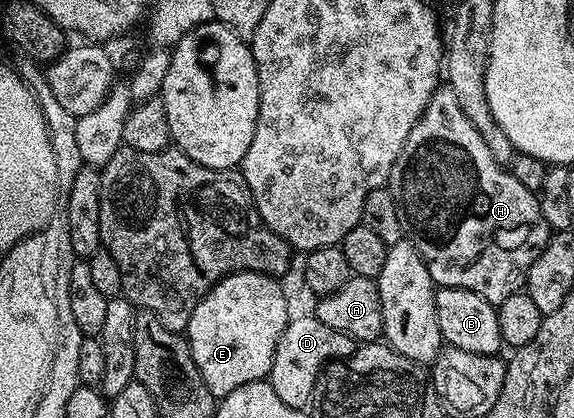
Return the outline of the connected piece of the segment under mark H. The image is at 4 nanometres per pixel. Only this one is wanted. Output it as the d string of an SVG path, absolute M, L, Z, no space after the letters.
M440 85L435 89L420 121L416 121L416 125L412 125L412 133L408 133L408 141L404 141L404 149L400 149L400 157L396 157L396 161L392 165L388 186L396 201L396 209L400 213L405 238L420 253L424 265L428 265L428 273L434 284L438 287L468 289L472 293L484 297L484 301L495 305L508 301L508 297L519 294L525 288L528 269L532 269L532 261L536 261L536 257L540 257L544 245L552 234L548 221L544 221L544 213L538 204L538 195L524 189L524 185L520 185L520 181L516 181L516 177L511 171L498 163L496 157L492 157L488 145L484 145L484 137L480 137L480 133L476 133L472 121L468 121L466 114L460 110L460 105L456 102L456 93L452 93L452 89L448 85Z

